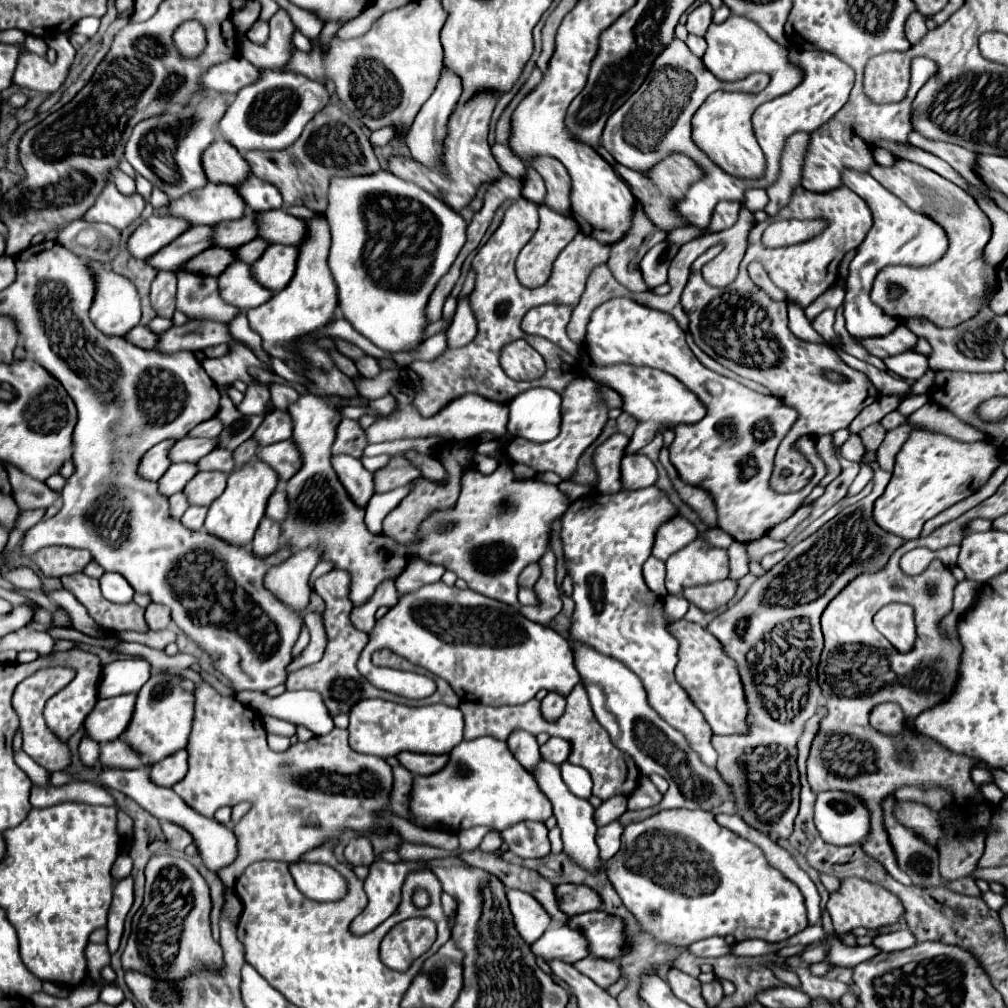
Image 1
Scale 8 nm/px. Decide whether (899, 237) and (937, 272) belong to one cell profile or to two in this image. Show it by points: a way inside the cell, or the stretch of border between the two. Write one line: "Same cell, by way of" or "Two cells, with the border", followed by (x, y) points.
Two cells, with the border (948, 245), (948, 250), (946, 251), (946, 253), (944, 253), (944, 256), (940, 257), (939, 261), (932, 263), (932, 265), (930, 266), (890, 266)

